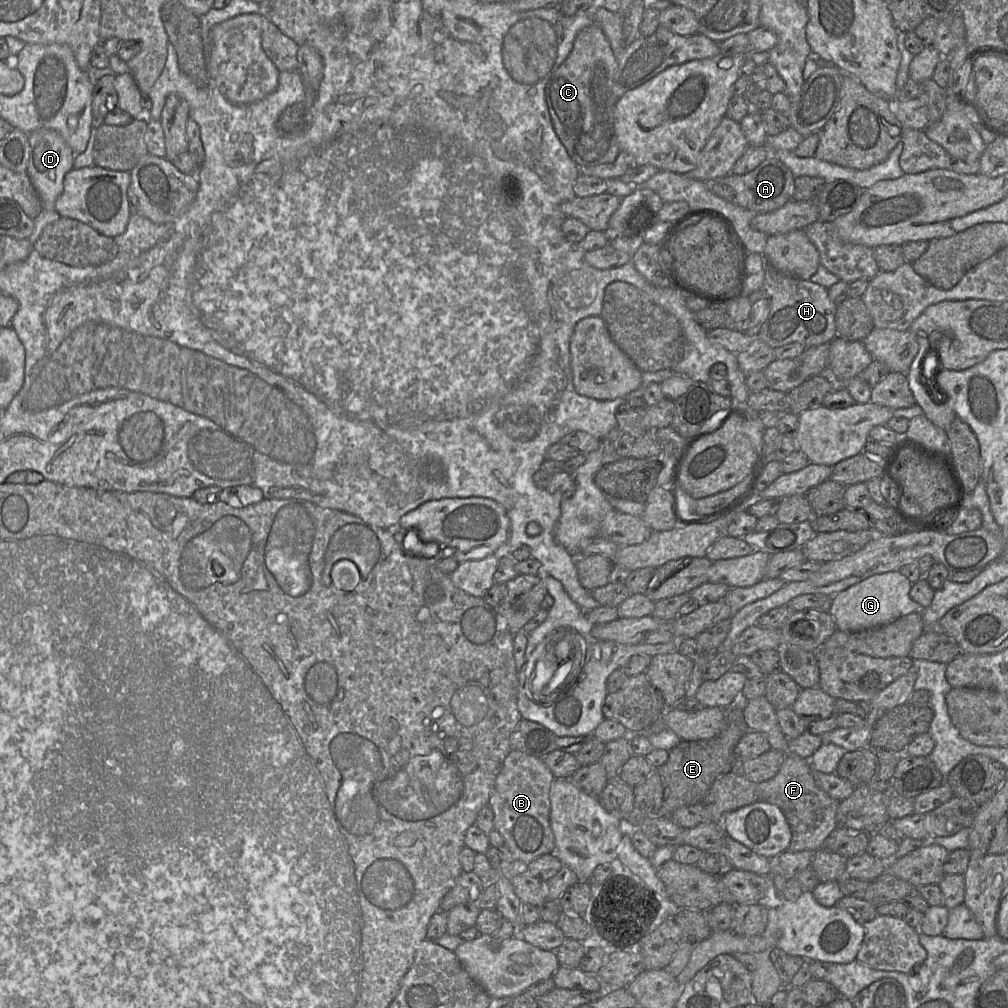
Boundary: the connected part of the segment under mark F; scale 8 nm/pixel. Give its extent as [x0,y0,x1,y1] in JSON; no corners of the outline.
[757,753,839,852]

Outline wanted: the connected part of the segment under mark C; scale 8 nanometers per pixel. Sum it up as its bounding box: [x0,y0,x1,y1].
[545,22,620,168]

